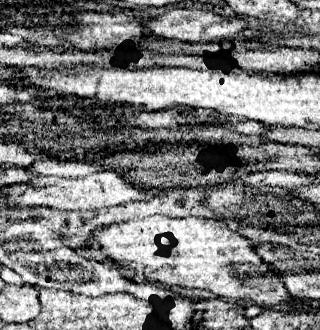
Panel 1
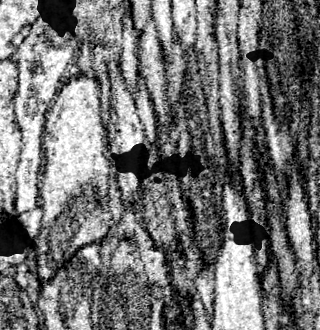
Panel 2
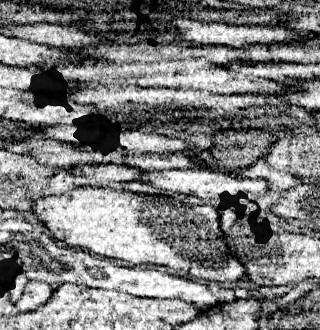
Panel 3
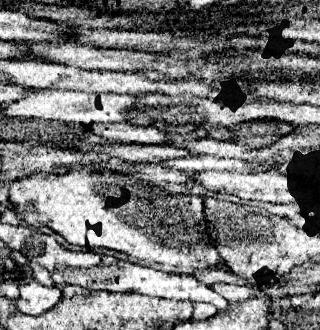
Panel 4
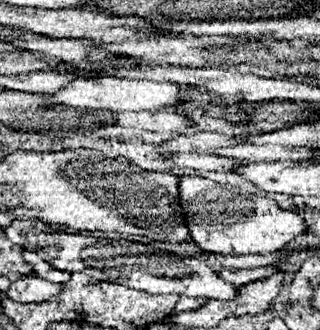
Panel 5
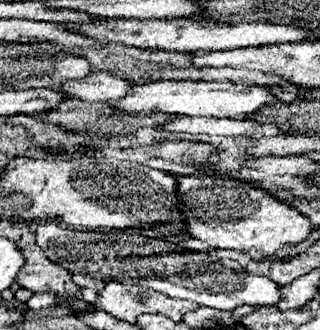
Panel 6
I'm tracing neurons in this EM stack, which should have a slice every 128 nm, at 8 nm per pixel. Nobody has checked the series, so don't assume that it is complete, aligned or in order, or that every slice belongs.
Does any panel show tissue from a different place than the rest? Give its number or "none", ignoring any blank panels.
none

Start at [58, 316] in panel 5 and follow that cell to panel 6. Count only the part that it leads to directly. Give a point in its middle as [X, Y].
[126, 302]

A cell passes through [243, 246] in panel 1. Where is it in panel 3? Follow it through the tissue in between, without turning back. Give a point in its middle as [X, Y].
[141, 229]

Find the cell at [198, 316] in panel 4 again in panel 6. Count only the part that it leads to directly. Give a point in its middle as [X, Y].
[206, 318]

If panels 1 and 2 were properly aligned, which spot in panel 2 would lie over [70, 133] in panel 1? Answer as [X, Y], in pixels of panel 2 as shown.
[170, 66]

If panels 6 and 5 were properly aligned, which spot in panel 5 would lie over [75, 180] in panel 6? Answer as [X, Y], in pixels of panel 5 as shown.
[53, 172]

